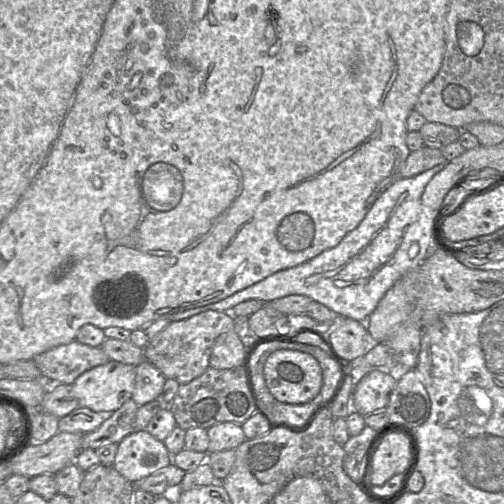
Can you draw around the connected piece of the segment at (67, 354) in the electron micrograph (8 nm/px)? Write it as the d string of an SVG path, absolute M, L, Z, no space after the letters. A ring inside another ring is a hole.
M73 341L45 351L35 356L33 361L49 388L52 384L72 385L86 371L110 360L101 347Z

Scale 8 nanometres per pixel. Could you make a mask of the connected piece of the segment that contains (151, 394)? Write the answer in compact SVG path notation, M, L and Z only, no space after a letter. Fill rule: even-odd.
M145 359L135 367L135 374L135 385L131 399L138 406L154 401L165 384L164 375Z

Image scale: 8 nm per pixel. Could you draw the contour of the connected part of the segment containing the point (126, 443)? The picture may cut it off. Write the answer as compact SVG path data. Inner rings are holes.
M142 430L131 433L118 443L112 467L130 483L138 483L170 464L172 455L164 443Z

